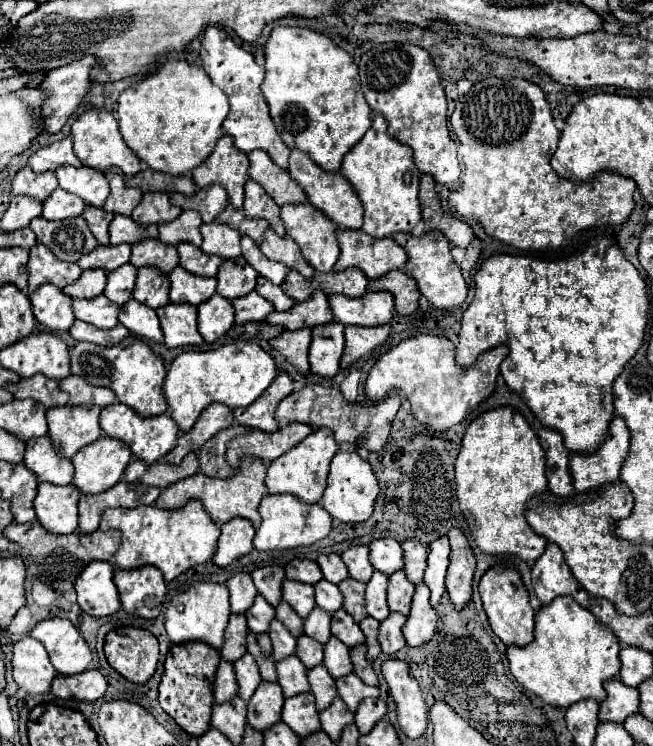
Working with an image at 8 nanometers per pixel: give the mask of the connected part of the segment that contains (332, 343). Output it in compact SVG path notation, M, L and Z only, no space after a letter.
M330 322L316 326L312 330L310 342L310 370L312 374L332 378L340 370L340 358L344 350L344 326L340 322Z

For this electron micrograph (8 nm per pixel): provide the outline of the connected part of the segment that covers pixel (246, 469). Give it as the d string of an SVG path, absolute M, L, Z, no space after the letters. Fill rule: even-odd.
M244 456L240 460L240 470L234 478L228 480L220 480L220 478L208 478L204 474L198 476L190 476L188 480L180 480L176 484L172 484L170 488L162 490L160 498L156 500L158 508L166 508L166 510L178 510L182 508L188 500L200 500L204 504L204 510L208 512L208 516L216 522L216 524L224 524L232 518L246 518L254 524L254 528L260 526L260 514L258 514L258 504L262 502L262 498L266 496L266 486L264 486L264 478L266 478L266 466L262 460L254 458L254 456Z

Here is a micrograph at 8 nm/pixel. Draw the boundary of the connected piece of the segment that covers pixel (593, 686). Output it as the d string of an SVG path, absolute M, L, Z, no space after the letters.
M558 596L552 604L536 612L536 628L532 644L524 648L508 648L506 656L516 682L536 694L544 704L568 708L582 700L606 700L604 682L616 680L620 672L620 642L594 616L576 604L570 596Z

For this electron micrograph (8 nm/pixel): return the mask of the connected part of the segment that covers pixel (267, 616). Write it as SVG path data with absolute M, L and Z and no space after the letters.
M258 596L258 598L254 600L254 604L252 604L252 608L246 612L248 628L250 628L252 632L268 632L270 622L274 620L274 616L276 616L274 608L272 608L262 596Z

